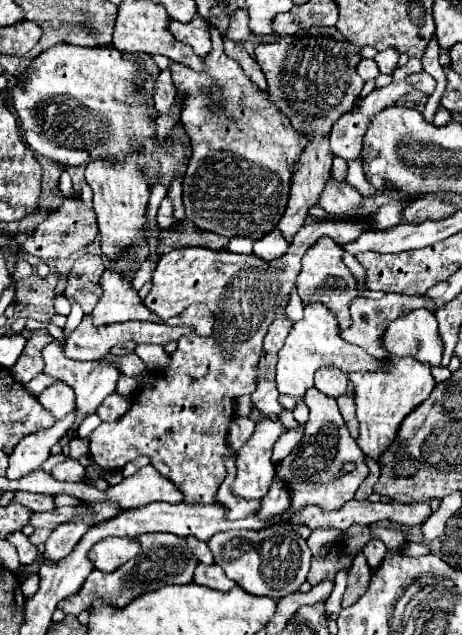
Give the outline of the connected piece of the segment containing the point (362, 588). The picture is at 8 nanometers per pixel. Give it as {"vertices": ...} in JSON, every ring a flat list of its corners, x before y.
{"vertices":[[357,554,355,560,353,560,353,566,351,566,349,576,347,576,347,590,343,594,341,608,355,604,367,592,367,586,369,586,369,580,371,580,371,570,369,570,369,566,365,564,363,558,365,558,363,554]]}

